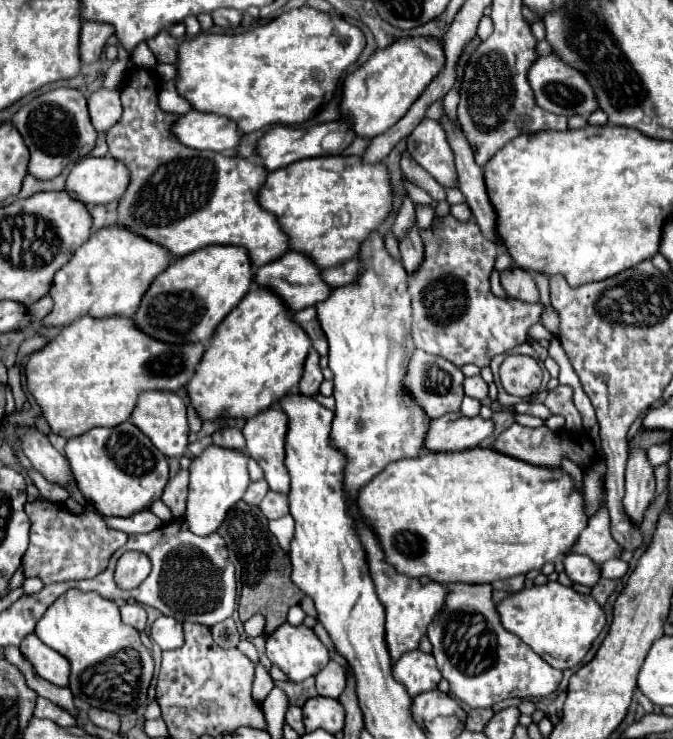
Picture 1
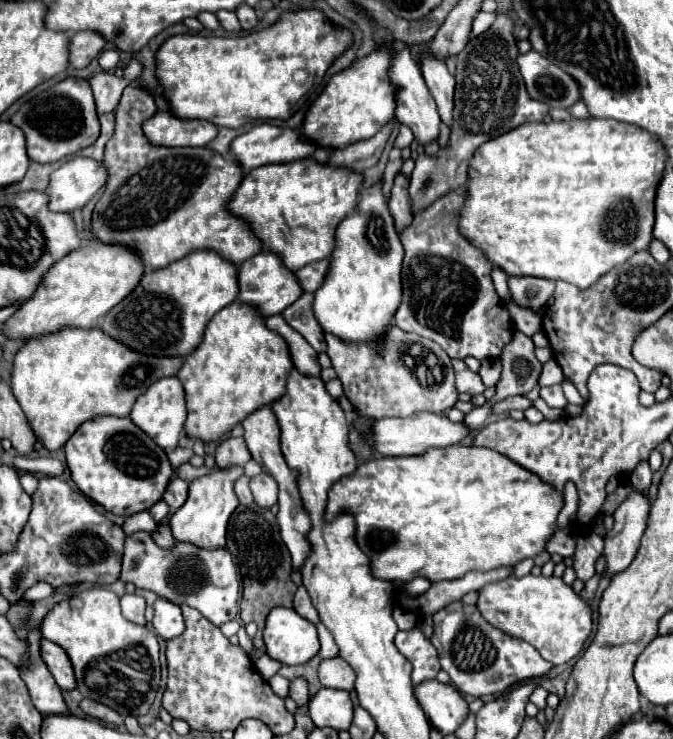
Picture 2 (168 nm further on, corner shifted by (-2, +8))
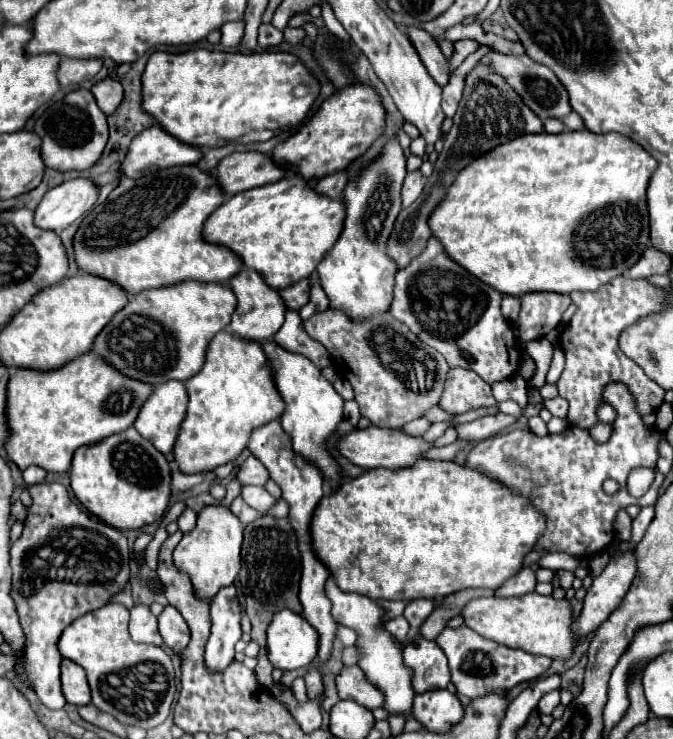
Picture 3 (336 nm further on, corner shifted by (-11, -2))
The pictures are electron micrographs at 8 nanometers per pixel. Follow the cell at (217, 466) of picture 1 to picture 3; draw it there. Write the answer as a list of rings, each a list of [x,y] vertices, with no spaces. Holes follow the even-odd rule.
[[[206,506],[198,514],[198,524],[192,532],[174,548],[174,566],[190,576],[194,594],[198,600],[212,600],[220,588],[234,584],[240,572],[240,546],[242,546],[242,522],[224,506]]]

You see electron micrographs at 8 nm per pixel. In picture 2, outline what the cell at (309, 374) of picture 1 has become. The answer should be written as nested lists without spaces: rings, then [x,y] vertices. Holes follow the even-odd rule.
[[[281,316],[267,318],[267,326],[277,330],[287,340],[289,350],[291,350],[291,360],[293,360],[293,364],[295,364],[295,368],[299,372],[311,374],[311,376],[319,376],[321,366],[317,364],[315,350],[309,346],[309,342],[299,332],[295,332],[291,326],[287,326]]]

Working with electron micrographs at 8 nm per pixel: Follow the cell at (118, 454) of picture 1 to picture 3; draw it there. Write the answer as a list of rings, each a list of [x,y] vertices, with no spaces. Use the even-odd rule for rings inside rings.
[[[130,426],[92,446],[80,446],[72,458],[70,486],[90,514],[118,530],[134,530],[162,520],[170,500],[170,468],[164,454]]]

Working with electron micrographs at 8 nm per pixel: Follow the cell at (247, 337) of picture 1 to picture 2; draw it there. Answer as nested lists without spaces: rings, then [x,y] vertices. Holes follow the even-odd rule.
[[[241,302],[225,306],[207,324],[203,342],[177,372],[187,400],[185,432],[203,442],[219,440],[245,416],[283,396],[291,368],[287,342],[279,332],[267,328],[263,314],[255,306]]]

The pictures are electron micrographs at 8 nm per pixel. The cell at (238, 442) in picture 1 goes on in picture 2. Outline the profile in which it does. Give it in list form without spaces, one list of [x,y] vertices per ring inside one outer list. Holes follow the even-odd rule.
[[[227,438],[221,440],[217,450],[215,450],[215,458],[217,458],[217,466],[225,468],[225,466],[245,466],[251,460],[251,454],[247,450],[247,444],[243,438]]]

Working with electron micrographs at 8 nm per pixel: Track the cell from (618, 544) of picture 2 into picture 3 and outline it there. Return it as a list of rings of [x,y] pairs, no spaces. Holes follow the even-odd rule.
[[[634,552],[612,558],[604,572],[594,578],[584,596],[582,612],[572,622],[572,634],[578,640],[592,634],[626,596],[636,574],[636,562],[632,558]]]

